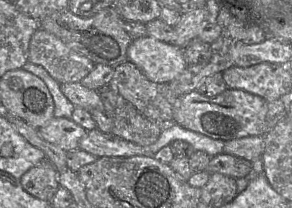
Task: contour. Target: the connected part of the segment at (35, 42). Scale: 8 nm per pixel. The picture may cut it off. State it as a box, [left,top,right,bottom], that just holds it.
[28,28,95,84]

